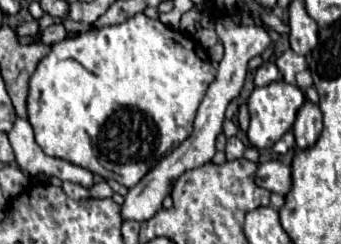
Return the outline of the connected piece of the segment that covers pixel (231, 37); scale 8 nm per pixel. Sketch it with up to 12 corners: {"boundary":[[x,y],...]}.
{"boundary":[[215,22],[225,46],[191,138],[163,158],[121,204],[145,222],[185,170],[211,162],[225,110],[249,58],[271,44],[261,24]]}

